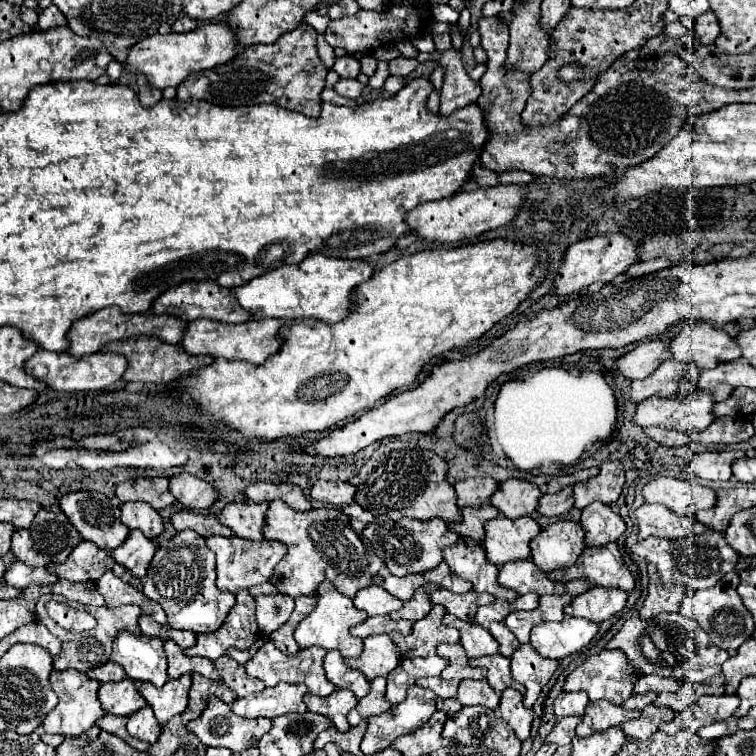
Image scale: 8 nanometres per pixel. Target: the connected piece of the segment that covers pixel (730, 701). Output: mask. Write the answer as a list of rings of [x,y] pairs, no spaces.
[[[717,696],[717,720],[725,720],[725,718],[729,718],[733,712],[735,712],[735,708],[739,706],[739,698],[737,696]]]

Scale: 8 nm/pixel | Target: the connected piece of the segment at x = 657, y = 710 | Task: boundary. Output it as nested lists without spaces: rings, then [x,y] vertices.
[[[647,706],[639,718],[623,724],[623,730],[633,740],[647,740],[653,732],[657,732],[661,722],[671,722],[675,712],[665,706]]]

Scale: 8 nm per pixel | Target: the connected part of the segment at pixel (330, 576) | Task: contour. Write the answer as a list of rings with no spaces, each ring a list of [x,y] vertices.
[[[277,500],[269,504],[265,522],[263,538],[279,540],[287,546],[287,554],[273,570],[271,584],[275,584],[277,592],[291,598],[313,596],[323,580],[329,580],[341,594],[353,598],[357,590],[371,586],[373,578],[385,566],[381,558],[371,558],[361,542],[365,524],[345,516],[337,508],[295,512],[285,502]]]

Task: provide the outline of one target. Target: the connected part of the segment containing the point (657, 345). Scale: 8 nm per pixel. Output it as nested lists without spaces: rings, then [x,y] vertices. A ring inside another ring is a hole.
[[[647,340],[617,360],[617,368],[627,378],[647,378],[661,362],[671,358],[671,350],[663,340]]]

